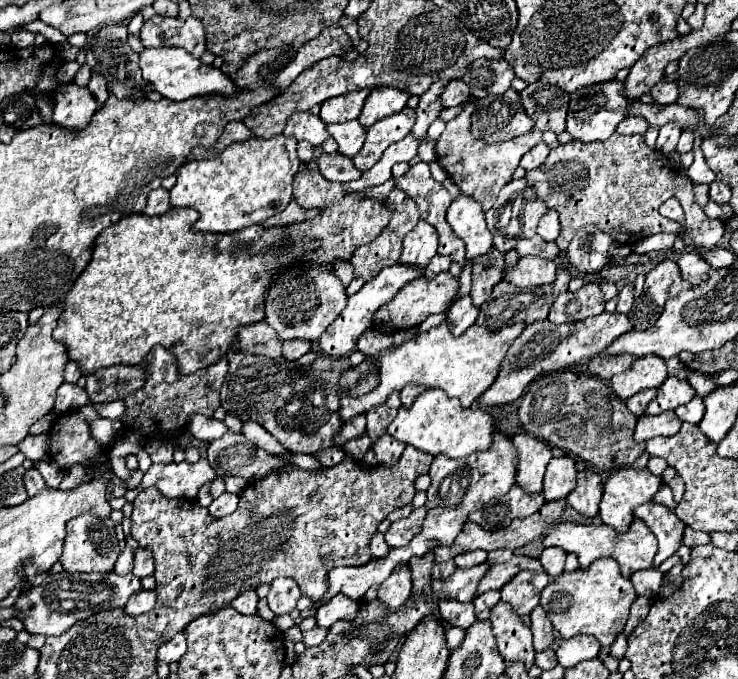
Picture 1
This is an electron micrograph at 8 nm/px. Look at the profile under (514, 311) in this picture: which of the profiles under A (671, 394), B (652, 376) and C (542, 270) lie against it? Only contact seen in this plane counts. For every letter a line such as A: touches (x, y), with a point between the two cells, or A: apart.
A: apart
B: apart
C: touches (532, 286)

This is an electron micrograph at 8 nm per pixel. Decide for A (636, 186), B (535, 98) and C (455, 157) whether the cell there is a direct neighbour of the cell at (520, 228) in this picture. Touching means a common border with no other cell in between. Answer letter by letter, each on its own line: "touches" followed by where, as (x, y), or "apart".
A: touches (535, 192)
B: apart
C: touches (497, 195)

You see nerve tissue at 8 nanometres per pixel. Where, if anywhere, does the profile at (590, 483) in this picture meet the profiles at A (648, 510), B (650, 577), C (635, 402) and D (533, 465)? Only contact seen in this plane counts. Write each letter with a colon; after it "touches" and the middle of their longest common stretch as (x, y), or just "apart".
A: apart
B: apart
C: apart
D: apart

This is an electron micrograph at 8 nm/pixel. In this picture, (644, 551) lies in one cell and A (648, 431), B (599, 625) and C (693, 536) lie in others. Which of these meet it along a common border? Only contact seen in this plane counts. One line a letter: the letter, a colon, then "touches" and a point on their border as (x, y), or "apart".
A: apart
B: touches (611, 558)
C: apart

